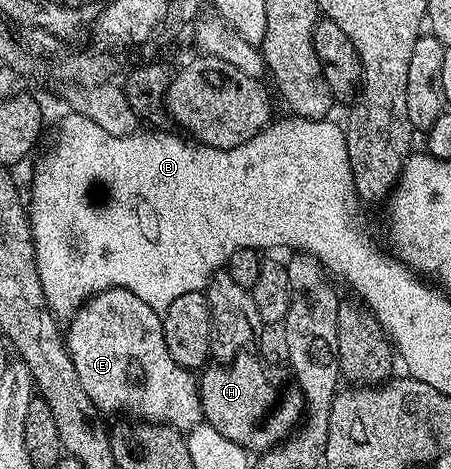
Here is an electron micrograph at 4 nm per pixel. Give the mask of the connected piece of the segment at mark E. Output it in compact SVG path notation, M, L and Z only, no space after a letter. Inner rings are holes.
M109 288L81 305L70 319L74 320L69 328L67 324L63 339L71 362L75 362L75 374L79 374L83 390L87 390L87 398L95 402L101 413L112 417L122 412L125 416L141 416L137 418L151 424L169 424L172 428L188 430L203 420L201 385L198 377L190 369L179 366L169 353L161 318L158 309L147 306L147 302L131 294L131 290Z

